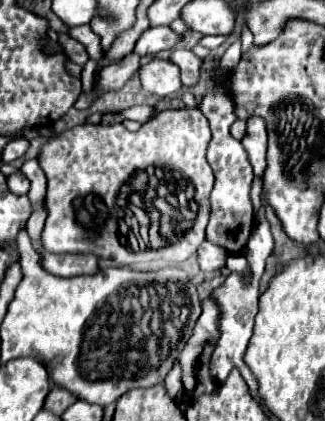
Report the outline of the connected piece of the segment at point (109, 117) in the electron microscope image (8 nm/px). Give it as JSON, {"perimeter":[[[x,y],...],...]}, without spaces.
{"perimeter":[[[131,106],[127,110],[121,110],[119,114],[105,114],[101,124],[113,124],[113,122],[123,122],[125,118],[129,120],[137,120],[137,122],[147,122],[151,116],[155,114],[155,108],[153,106]]]}

